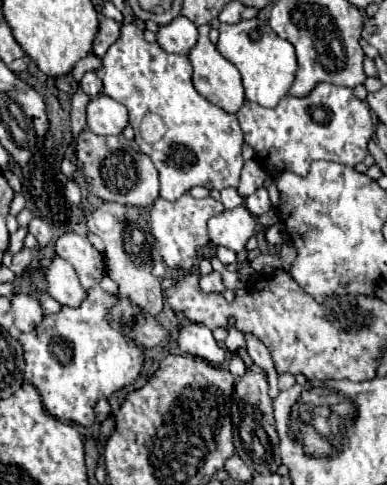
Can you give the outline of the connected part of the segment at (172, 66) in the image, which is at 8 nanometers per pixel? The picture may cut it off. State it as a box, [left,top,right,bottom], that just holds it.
[97,23,243,201]

